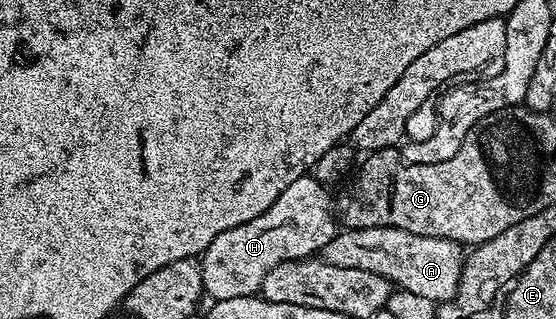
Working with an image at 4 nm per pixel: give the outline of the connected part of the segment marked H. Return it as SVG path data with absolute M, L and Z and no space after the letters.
M313 175L296 179L292 187L287 187L284 195L256 219L224 231L208 243L206 250L200 254L202 267L202 291L211 302L224 299L253 297L264 283L264 275L281 261L300 261L315 256L335 235L340 232L332 197Z

